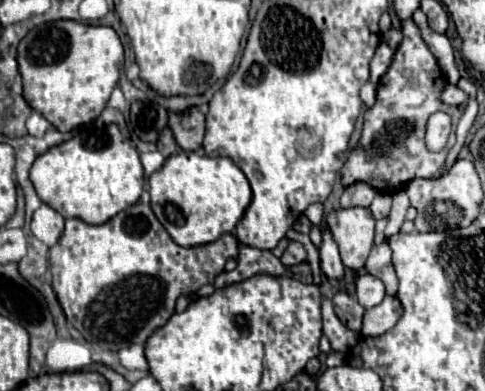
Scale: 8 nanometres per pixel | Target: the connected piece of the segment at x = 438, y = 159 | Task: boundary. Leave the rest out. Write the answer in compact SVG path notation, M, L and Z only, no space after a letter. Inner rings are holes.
M412 19L402 21L402 43L394 53L392 65L378 81L378 95L374 107L364 113L364 129L358 145L350 151L346 165L342 167L342 185L348 187L356 181L372 185L380 193L392 193L408 179L416 177L436 177L446 161L448 147L454 145L454 131L460 119L458 107L448 107L440 103L440 91L446 81L438 67L438 61L420 37L420 29ZM444 111L452 117L452 137L450 145L440 153L430 153L424 145L426 121L432 113Z

